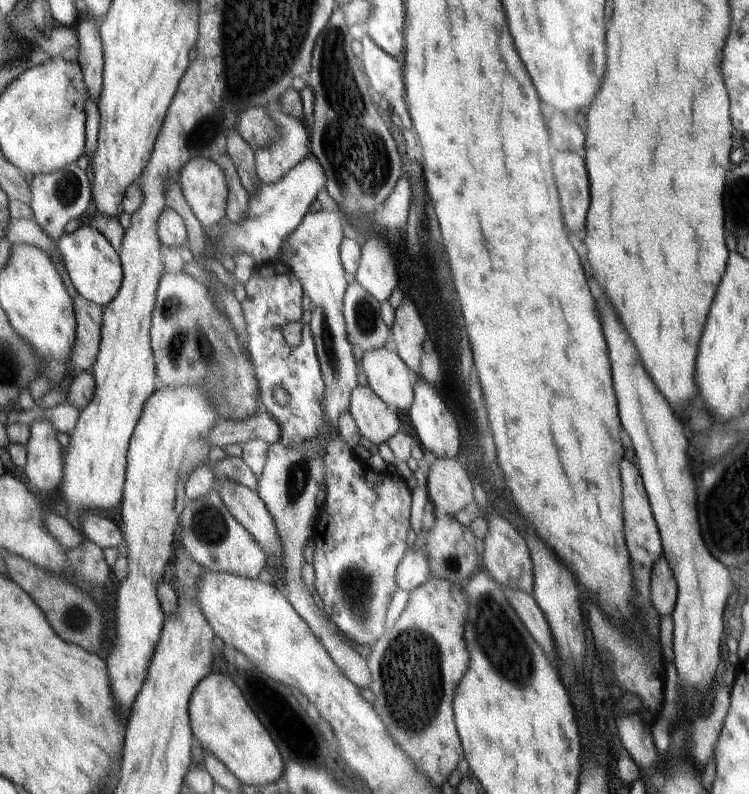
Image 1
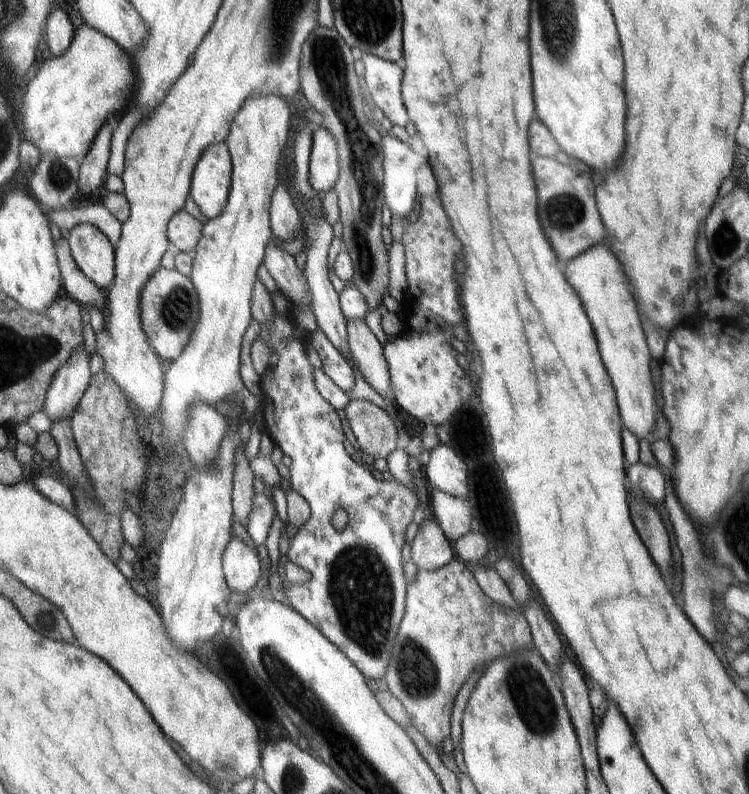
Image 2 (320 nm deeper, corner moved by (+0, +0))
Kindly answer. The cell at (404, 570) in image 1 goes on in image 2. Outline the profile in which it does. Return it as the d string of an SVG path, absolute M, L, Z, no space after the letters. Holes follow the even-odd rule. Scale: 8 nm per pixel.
M430 513L419 524L411 548L411 561L420 570L442 568L456 558L452 542L446 538L444 531Z

